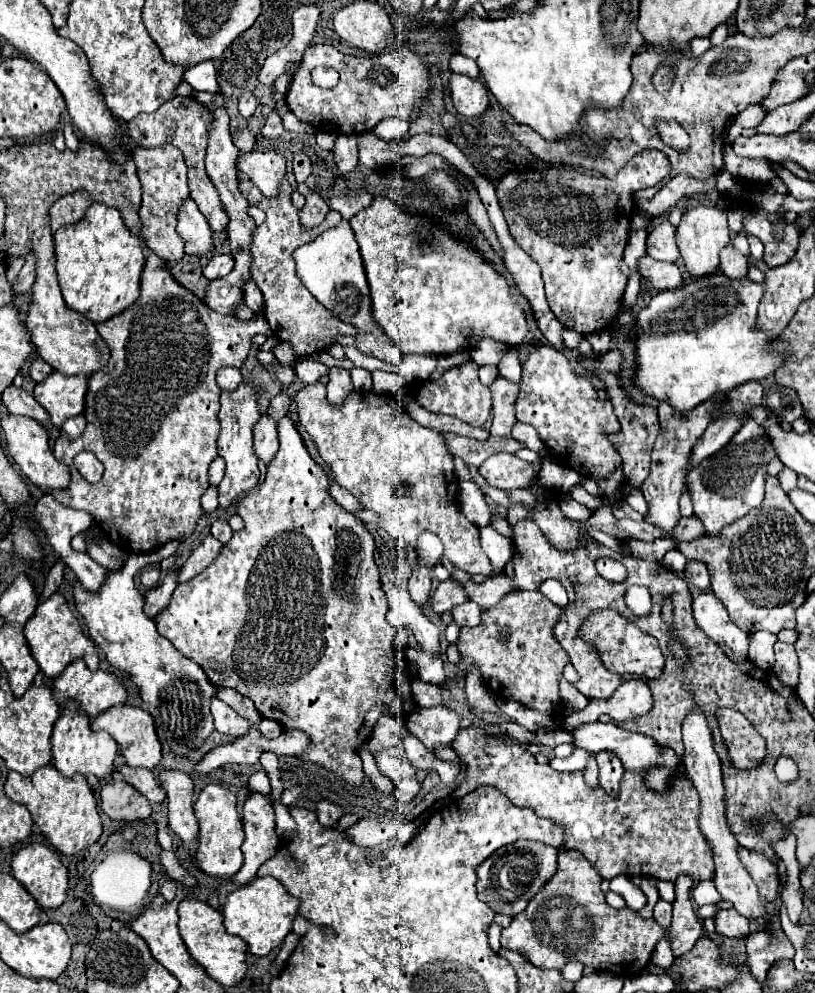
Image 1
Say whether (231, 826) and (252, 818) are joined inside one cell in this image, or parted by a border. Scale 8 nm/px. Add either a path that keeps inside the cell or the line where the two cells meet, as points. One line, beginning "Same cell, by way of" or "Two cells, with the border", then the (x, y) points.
Two cells, with the border (228, 879), (237, 874), (244, 864), (244, 854), (241, 847), (246, 836), (241, 817)

